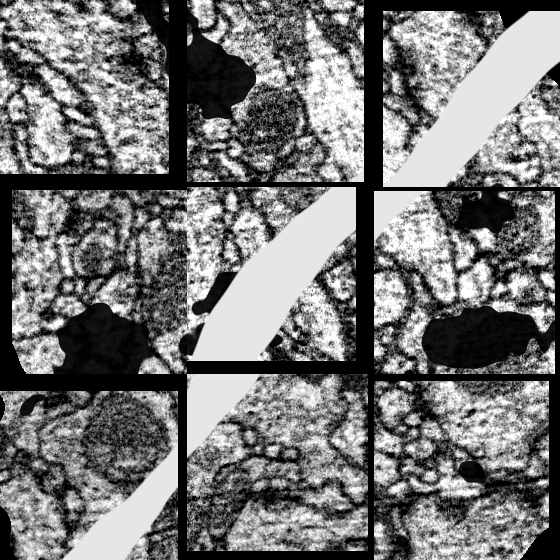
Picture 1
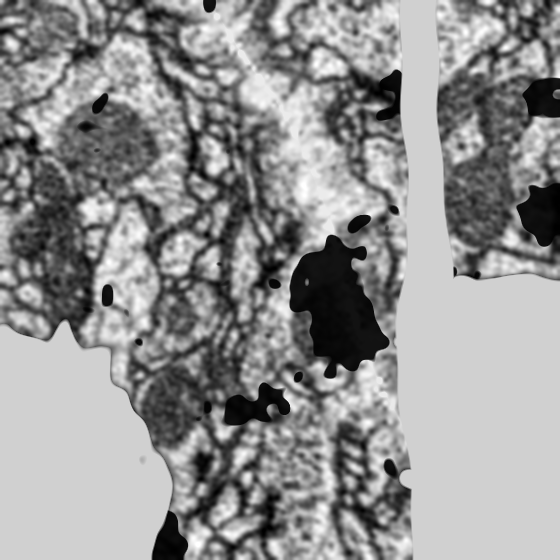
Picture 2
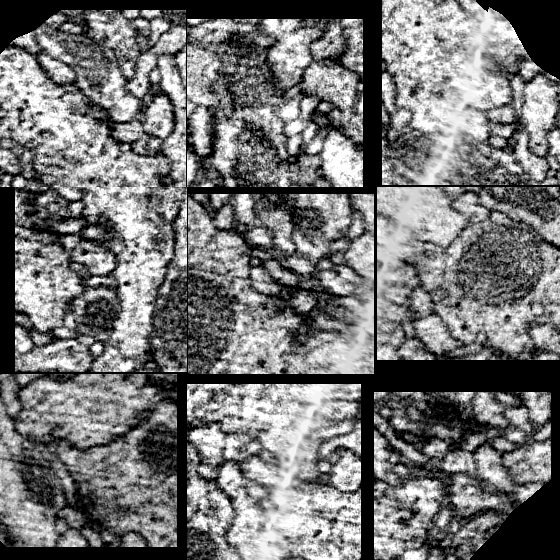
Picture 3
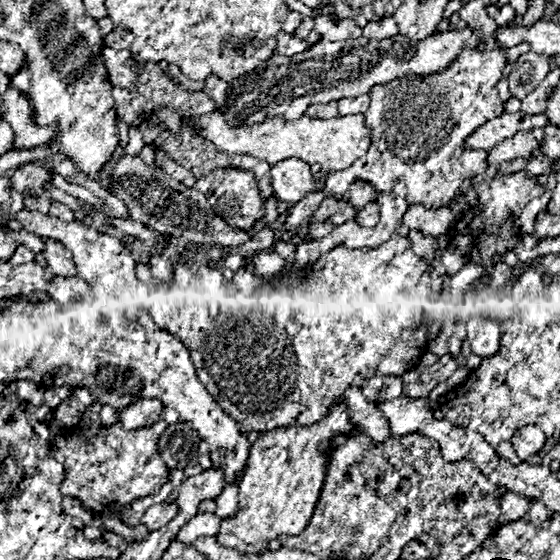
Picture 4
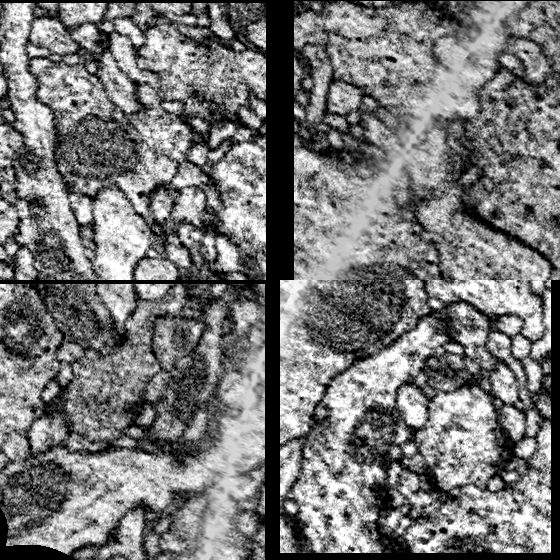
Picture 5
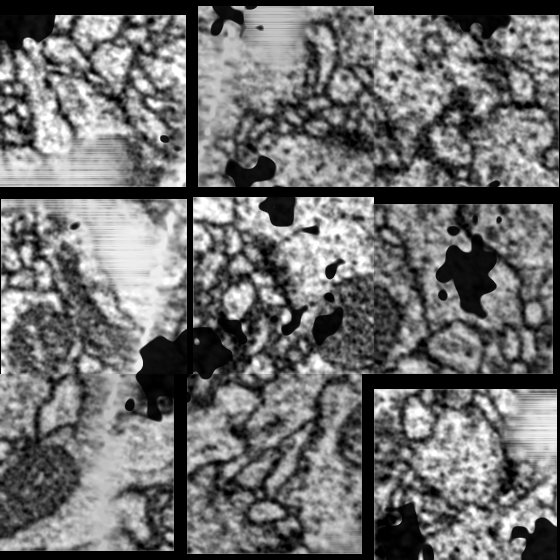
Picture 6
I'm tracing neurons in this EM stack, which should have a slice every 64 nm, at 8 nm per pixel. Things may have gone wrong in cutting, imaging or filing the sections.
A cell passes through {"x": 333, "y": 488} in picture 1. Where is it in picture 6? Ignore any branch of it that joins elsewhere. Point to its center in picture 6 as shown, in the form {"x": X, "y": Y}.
{"x": 345, "y": 87}

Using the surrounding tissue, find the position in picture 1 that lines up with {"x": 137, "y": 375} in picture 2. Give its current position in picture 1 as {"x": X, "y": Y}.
{"x": 312, "y": 128}

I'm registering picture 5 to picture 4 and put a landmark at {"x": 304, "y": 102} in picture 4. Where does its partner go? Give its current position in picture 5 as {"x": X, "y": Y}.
{"x": 82, "y": 259}

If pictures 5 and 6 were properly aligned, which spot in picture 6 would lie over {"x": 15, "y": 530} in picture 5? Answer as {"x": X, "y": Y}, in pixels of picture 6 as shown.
{"x": 20, "y": 520}

